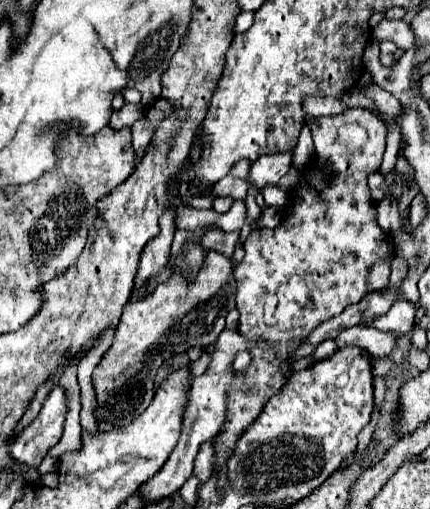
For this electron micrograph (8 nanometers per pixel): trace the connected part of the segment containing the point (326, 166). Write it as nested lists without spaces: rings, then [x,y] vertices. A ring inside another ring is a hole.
[[[348,109],[336,117],[312,117],[310,131],[316,147],[312,159],[312,169],[304,173],[306,187],[296,187],[290,191],[290,199],[282,213],[282,223],[276,229],[256,229],[248,235],[244,243],[244,261],[234,267],[236,277],[236,307],[240,311],[238,331],[250,341],[252,363],[234,375],[226,391],[226,419],[214,439],[214,473],[218,475],[218,493],[224,493],[228,483],[226,463],[232,455],[240,435],[256,421],[270,397],[278,395],[286,383],[292,369],[294,351],[308,339],[308,335],[324,321],[340,315],[348,305],[358,303],[364,295],[388,289],[392,239],[376,223],[376,209],[368,189],[368,175],[378,171],[386,145],[384,123],[366,109]],[[256,341],[268,343],[268,347],[256,345]]]

